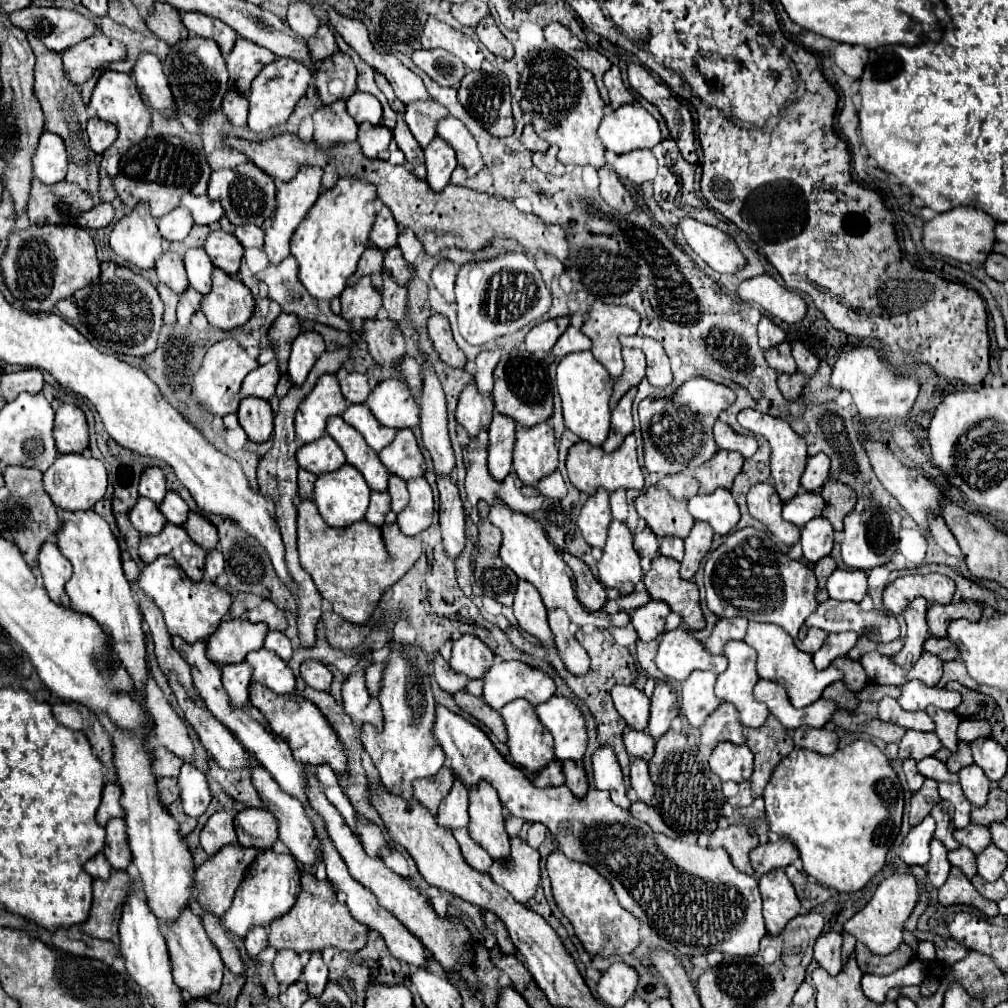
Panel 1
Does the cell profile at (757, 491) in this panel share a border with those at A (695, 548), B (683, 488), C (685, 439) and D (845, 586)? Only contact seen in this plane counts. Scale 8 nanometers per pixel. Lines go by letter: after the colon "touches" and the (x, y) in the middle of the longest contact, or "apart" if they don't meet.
A: apart
B: apart
C: apart
D: apart

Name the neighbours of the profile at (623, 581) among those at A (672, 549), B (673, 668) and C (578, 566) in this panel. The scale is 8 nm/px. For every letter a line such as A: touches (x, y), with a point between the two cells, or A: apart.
A: apart
B: apart
C: touches (602, 584)

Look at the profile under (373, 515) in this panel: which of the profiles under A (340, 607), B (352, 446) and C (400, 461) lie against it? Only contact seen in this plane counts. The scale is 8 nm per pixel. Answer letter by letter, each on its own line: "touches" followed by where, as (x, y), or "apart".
A: touches (371, 524)
B: touches (378, 491)
C: apart

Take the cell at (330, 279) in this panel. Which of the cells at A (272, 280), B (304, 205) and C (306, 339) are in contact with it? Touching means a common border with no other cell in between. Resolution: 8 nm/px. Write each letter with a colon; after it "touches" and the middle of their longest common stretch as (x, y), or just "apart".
A: touches (303, 284)
B: touches (301, 222)
C: apart

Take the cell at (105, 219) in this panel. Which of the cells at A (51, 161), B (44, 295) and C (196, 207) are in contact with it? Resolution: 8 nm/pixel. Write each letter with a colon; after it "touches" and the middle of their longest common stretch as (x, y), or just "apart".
A: apart
B: touches (82, 227)
C: apart

